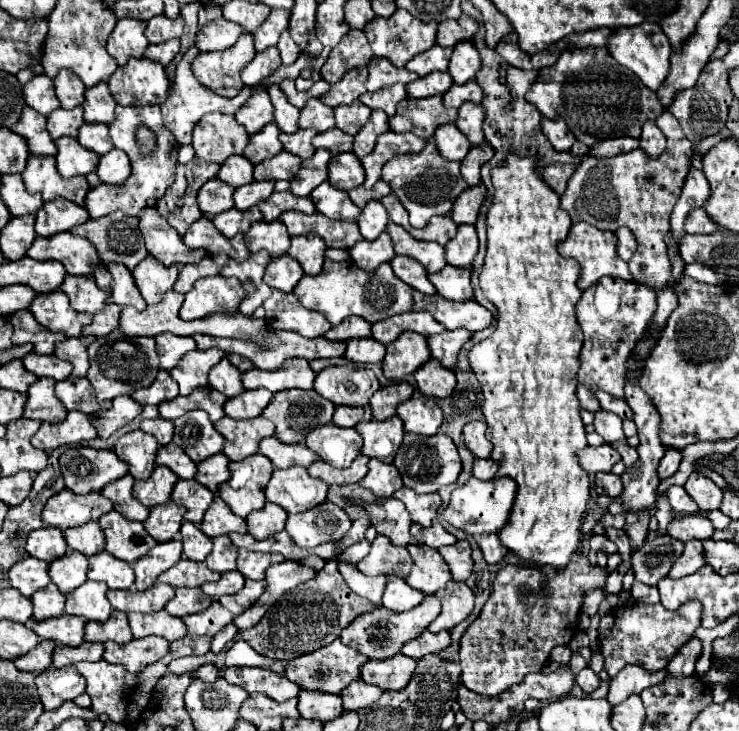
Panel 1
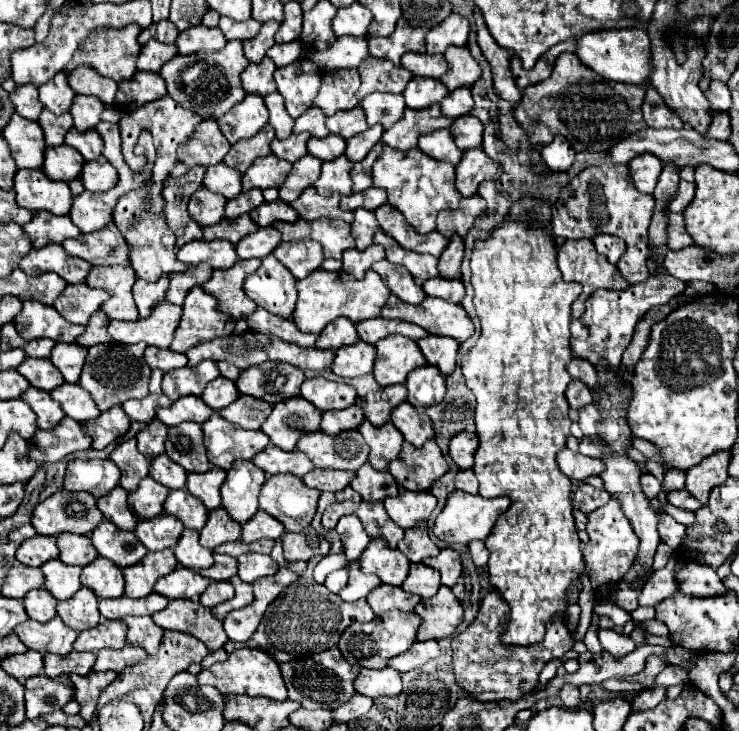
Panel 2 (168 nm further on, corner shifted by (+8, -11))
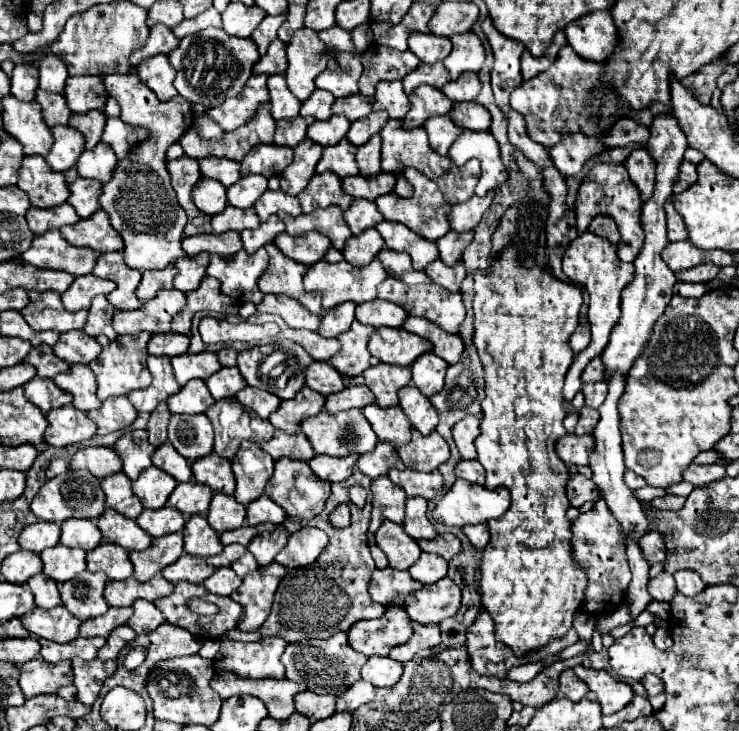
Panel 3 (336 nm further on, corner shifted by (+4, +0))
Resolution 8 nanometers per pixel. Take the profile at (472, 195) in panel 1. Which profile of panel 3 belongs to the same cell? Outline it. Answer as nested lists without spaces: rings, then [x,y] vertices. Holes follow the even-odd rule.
[[[487,193],[485,197],[477,197],[473,195],[471,199],[467,199],[465,203],[453,205],[449,211],[451,217],[451,229],[457,233],[463,231],[471,231],[479,225],[479,221],[483,219],[485,211],[491,207],[493,203],[493,193]]]

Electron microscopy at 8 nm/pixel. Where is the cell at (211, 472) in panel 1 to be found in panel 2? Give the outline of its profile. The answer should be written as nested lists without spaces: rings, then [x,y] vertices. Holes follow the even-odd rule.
[[[209,468],[207,472],[191,472],[187,474],[187,490],[199,498],[209,510],[221,506],[221,494],[219,488],[225,480],[225,470],[219,468]]]

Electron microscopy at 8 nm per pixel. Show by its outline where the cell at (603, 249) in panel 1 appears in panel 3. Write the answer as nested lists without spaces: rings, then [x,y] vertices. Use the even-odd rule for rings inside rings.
[[[585,231],[581,233],[575,241],[571,241],[571,245],[567,245],[565,249],[565,255],[563,255],[563,273],[575,281],[575,283],[581,283],[591,301],[589,301],[589,325],[591,325],[591,333],[593,333],[593,339],[589,343],[587,349],[583,349],[571,369],[567,371],[567,377],[565,377],[565,387],[563,387],[563,395],[567,401],[571,401],[575,397],[577,391],[581,391],[581,373],[585,369],[585,365],[597,357],[599,353],[603,353],[605,345],[607,345],[607,337],[611,333],[611,327],[615,325],[615,321],[619,321],[621,315],[620,303],[621,293],[629,283],[631,283],[631,277],[633,277],[633,263],[623,263],[619,257],[617,257],[617,247],[611,245],[607,239],[591,233],[591,231]]]

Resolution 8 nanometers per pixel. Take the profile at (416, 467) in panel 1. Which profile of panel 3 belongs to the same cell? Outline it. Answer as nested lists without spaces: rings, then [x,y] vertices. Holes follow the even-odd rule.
[[[413,431],[413,439],[397,451],[401,461],[407,469],[415,471],[435,471],[441,463],[449,459],[449,447],[439,433],[421,435],[419,431]]]

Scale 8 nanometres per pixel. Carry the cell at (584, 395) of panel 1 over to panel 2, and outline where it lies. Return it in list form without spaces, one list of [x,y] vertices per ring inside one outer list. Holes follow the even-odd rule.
[[[571,380],[569,386],[567,386],[565,396],[567,396],[569,406],[575,408],[575,410],[581,408],[583,404],[591,402],[591,390],[589,390],[589,386],[583,380]]]

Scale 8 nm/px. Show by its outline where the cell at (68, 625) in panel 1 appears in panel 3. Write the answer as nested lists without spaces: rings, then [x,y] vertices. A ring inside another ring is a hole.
[[[63,605],[49,611],[35,607],[31,609],[31,613],[27,613],[27,617],[21,617],[21,621],[23,627],[29,629],[29,633],[39,639],[43,637],[55,643],[67,643],[79,637],[81,621],[71,613],[67,613]]]

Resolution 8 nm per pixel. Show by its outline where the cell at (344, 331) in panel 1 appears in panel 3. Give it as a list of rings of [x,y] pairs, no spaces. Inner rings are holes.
[[[355,303],[337,305],[335,309],[323,315],[323,321],[319,325],[319,334],[321,337],[339,337],[347,329],[351,329],[353,321],[355,321]]]

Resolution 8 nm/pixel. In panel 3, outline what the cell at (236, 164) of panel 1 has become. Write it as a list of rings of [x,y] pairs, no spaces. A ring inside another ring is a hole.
[[[207,157],[199,161],[201,165],[201,173],[205,177],[217,179],[221,181],[225,187],[233,185],[235,181],[239,181],[241,173],[239,173],[239,163],[231,161],[231,159],[215,159],[215,157]]]

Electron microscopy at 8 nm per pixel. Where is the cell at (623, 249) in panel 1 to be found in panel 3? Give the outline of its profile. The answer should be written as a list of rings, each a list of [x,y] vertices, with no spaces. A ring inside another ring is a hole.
[[[595,217],[591,221],[591,225],[589,225],[589,231],[599,235],[599,237],[605,237],[613,245],[619,243],[619,229],[617,229],[617,225],[615,225],[615,221],[611,217]]]

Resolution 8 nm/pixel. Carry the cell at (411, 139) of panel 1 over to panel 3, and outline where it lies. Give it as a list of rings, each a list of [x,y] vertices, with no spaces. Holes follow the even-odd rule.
[[[375,135],[371,137],[371,141],[367,141],[365,145],[361,145],[357,149],[357,165],[363,177],[371,177],[375,173],[379,173],[379,161],[381,161],[381,137]]]

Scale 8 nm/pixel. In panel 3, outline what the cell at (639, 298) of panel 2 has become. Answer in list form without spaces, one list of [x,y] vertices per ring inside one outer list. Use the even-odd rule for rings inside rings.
[[[697,265],[691,269],[683,269],[677,275],[677,281],[687,281],[687,283],[707,283],[713,277],[717,277],[719,267],[717,265]]]

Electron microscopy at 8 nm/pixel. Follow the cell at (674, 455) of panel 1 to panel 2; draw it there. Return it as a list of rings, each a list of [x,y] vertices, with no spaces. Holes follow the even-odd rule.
[[[643,474],[641,476],[641,488],[643,488],[643,494],[647,498],[657,498],[657,494],[659,494],[659,482],[653,474]]]

